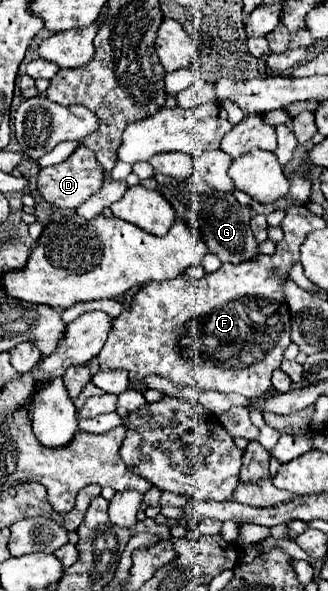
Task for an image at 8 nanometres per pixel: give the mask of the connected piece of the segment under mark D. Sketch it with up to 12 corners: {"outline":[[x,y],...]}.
{"outline":[[80,146],[38,172],[38,194],[78,208],[100,190],[104,170]]}

